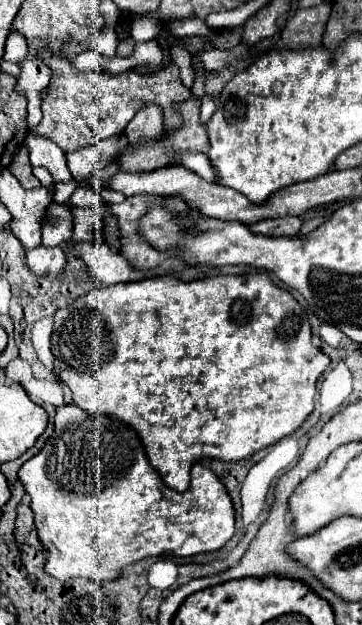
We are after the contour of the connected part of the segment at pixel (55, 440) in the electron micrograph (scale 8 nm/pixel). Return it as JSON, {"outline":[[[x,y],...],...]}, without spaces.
{"outline":[[[63,405],[57,409],[57,415],[55,415],[55,431],[51,433],[51,437],[47,439],[47,443],[43,445],[43,449],[33,457],[29,459],[17,473],[19,481],[23,483],[25,491],[29,493],[31,497],[31,509],[35,513],[35,527],[37,527],[37,535],[39,535],[39,541],[45,549],[45,555],[47,555],[47,561],[45,561],[45,571],[55,577],[57,581],[71,581],[71,579],[77,579],[77,577],[83,577],[83,579],[93,579],[97,583],[101,581],[113,581],[115,579],[115,573],[121,571],[125,565],[133,565],[145,557],[151,557],[151,555],[177,555],[177,557],[191,557],[191,555],[197,555],[197,553],[211,553],[211,551],[219,551],[235,533],[235,509],[233,509],[233,503],[227,495],[227,489],[225,485],[221,483],[221,479],[211,471],[211,469],[205,469],[201,467],[199,463],[193,465],[191,469],[191,485],[187,491],[179,493],[179,491],[173,491],[169,487],[165,487],[161,476],[147,461],[145,457],[145,449],[143,449],[143,443],[139,439],[139,435],[125,423],[121,421],[115,421],[111,417],[91,417],[89,413],[85,413],[83,409],[79,409],[77,405]]]}

